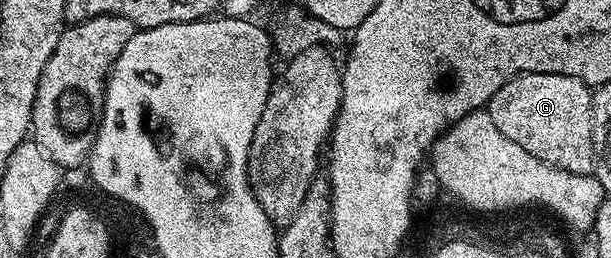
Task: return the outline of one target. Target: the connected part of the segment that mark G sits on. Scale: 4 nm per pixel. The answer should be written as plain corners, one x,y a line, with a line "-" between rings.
518,74
512,80
508,80
508,84
504,84
500,88
500,92
496,92
496,96
492,96
488,112
492,116
492,124
496,124
496,128
500,128
500,132
504,132
504,136
508,136
508,140
520,144
520,148
524,148
524,152
532,152
532,156
536,156
536,160
544,160
550,166
555,166
561,170
567,170
573,174
593,174
594,172
594,137
592,136
592,100
594,95
591,87
586,83
573,78
572,76
564,76
563,74

